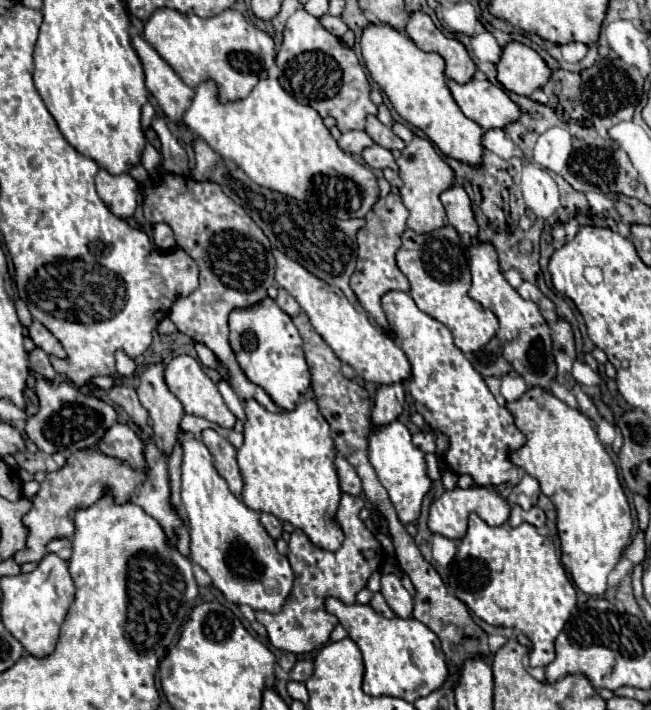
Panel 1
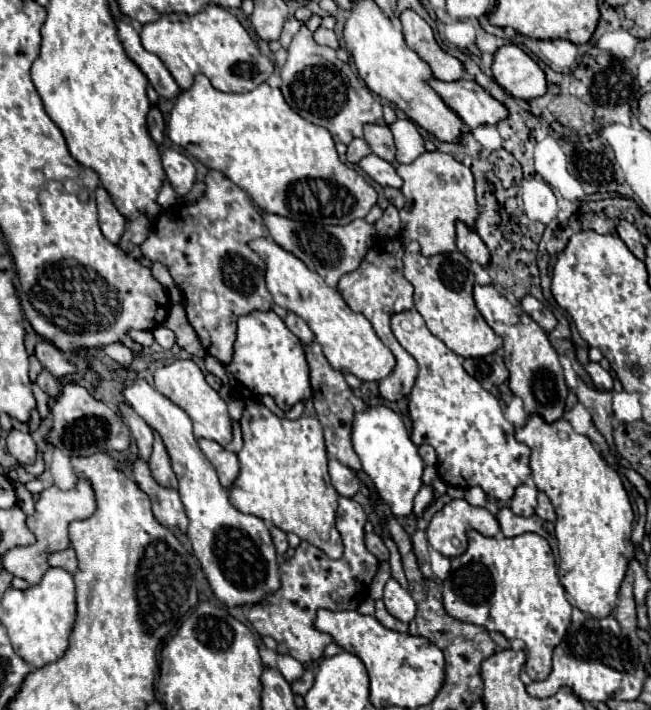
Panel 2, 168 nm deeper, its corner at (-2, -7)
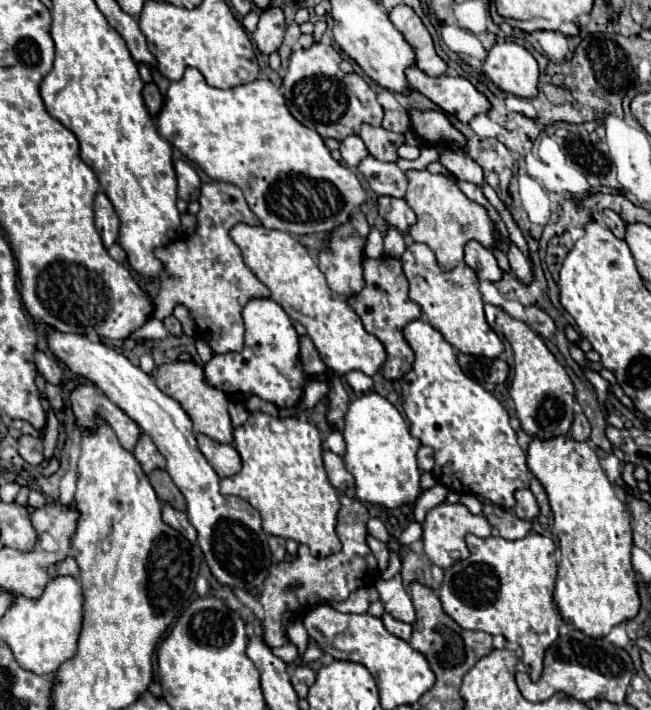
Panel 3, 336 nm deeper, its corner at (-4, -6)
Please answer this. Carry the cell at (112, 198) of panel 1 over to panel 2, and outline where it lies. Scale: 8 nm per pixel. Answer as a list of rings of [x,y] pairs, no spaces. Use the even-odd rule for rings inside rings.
[[[97,187],[97,211],[99,211],[99,227],[107,241],[117,243],[125,229],[125,217],[111,203],[109,193],[103,187]]]

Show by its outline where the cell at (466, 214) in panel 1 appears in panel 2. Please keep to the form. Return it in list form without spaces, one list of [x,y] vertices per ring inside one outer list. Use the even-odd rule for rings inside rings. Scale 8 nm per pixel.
[[[457,223],[457,249],[469,261],[477,261],[483,267],[489,263],[489,249],[481,241],[481,237],[475,231],[467,229],[463,223]]]

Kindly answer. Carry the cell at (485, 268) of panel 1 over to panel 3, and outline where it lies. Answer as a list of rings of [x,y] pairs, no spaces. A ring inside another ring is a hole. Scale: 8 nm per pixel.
[[[485,304],[485,316],[489,326],[505,336],[509,344],[513,346],[515,354],[515,376],[509,384],[509,394],[515,402],[517,416],[521,420],[521,428],[529,436],[539,436],[539,438],[553,438],[561,434],[569,434],[571,422],[573,422],[573,384],[563,370],[563,366],[557,362],[557,358],[549,352],[545,342],[539,338],[537,332],[531,330],[529,324],[511,318],[503,308]]]

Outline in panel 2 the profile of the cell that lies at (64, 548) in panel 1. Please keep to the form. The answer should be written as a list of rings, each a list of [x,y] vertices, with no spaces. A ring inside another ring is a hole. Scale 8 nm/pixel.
[[[73,547],[49,555],[49,565],[51,567],[61,567],[61,569],[65,569],[65,571],[69,571],[73,575],[77,571],[77,557],[75,557]]]

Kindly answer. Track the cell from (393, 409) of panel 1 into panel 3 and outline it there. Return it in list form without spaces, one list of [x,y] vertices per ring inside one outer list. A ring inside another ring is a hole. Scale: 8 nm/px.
[[[381,256],[377,260],[365,258],[363,260],[363,280],[365,280],[363,290],[351,294],[347,302],[361,318],[365,330],[375,334],[387,350],[387,360],[383,364],[383,376],[387,380],[401,380],[413,368],[413,360],[415,360],[411,346],[403,338],[403,328],[407,322],[421,318],[421,308],[415,302],[411,302],[407,296],[407,290],[409,290],[407,278],[403,274],[401,260],[397,258],[391,258],[391,256]]]

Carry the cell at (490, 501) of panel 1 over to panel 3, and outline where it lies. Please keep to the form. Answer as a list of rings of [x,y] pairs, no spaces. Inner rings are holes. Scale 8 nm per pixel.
[[[439,504],[435,506],[427,518],[425,518],[425,528],[423,528],[423,544],[425,544],[425,554],[433,564],[439,568],[447,570],[451,564],[465,560],[469,556],[467,544],[465,544],[465,534],[479,534],[479,536],[491,536],[491,524],[483,514],[471,514],[463,504]]]

